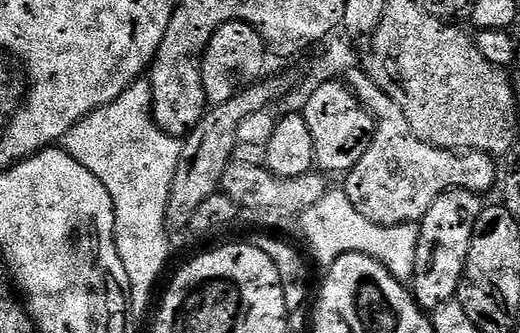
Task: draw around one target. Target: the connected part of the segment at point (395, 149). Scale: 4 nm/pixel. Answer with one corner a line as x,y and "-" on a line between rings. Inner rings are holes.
363,66
353,68
346,76
346,83
352,88
359,106
376,121
376,131
366,153
362,153
362,161
347,172
345,179
348,180
342,183
350,205
354,205
362,217
383,227
419,224
443,191
459,189
485,193
495,188
498,163
488,152
447,151
421,141
408,128
406,113
398,109
396,102
371,79

